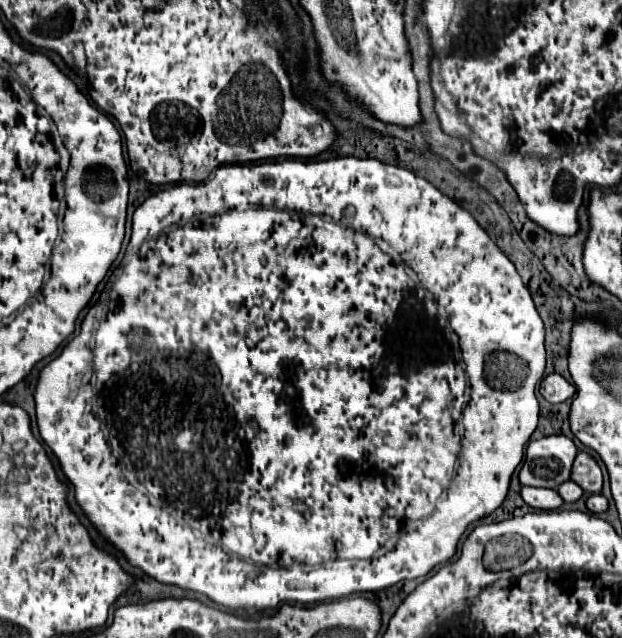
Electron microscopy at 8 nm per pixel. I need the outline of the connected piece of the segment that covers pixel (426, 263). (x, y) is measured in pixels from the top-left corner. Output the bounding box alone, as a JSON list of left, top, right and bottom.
[34,157,546,611]

